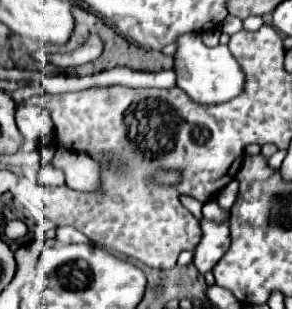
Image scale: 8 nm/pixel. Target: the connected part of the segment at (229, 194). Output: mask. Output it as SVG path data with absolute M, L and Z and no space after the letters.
M233 180L229 186L225 186L225 188L219 192L219 196L217 196L219 206L225 208L225 210L229 210L229 208L233 206L235 198L237 198L237 190L239 190L239 182L237 182L237 180Z

